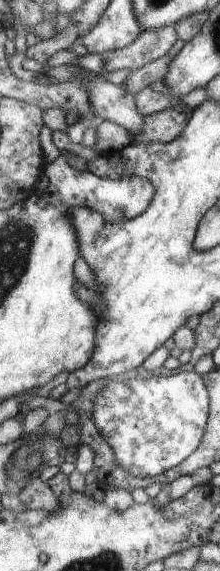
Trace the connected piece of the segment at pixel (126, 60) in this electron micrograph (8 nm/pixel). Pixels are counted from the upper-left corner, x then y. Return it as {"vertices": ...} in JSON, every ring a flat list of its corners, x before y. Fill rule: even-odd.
{"vertices":[[163,26,158,30,143,32,133,45,105,52,102,54,86,54,79,59,80,65,90,72,102,73,118,69,136,71,168,54,180,39,174,26]]}

